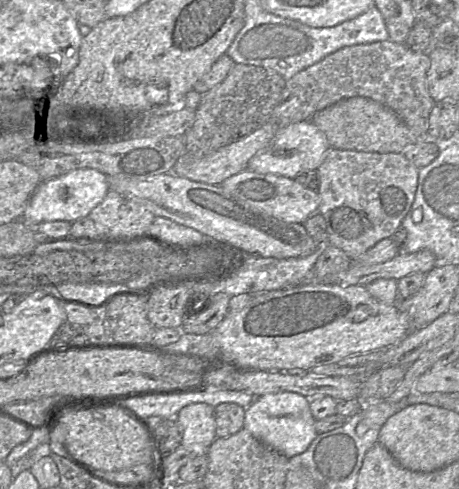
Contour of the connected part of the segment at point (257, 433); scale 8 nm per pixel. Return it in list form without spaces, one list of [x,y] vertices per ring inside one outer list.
[[[296,392],[268,393],[256,397],[245,409],[244,428],[256,439],[284,454],[289,459],[306,451],[311,442],[315,439],[318,434],[315,423],[316,419],[313,417],[310,410],[310,399]]]

